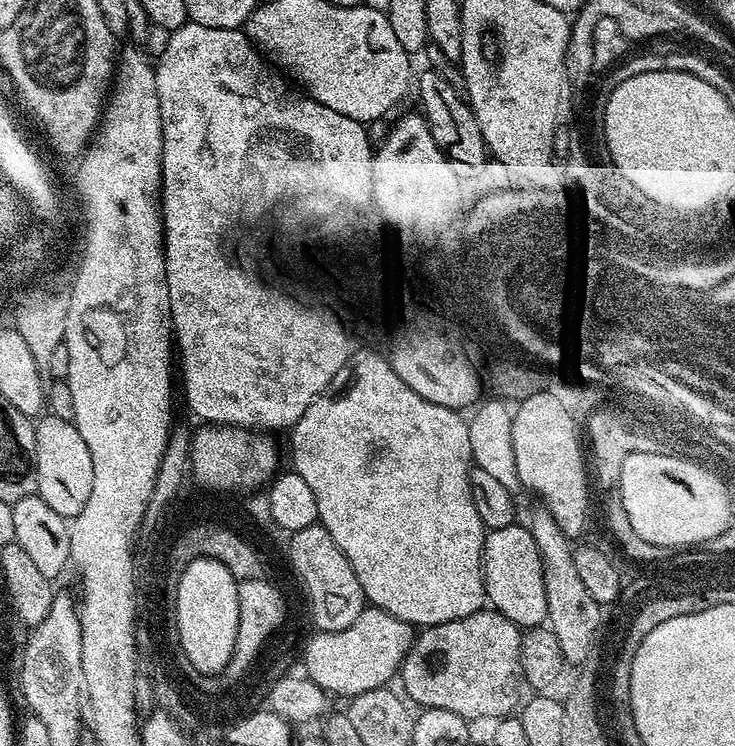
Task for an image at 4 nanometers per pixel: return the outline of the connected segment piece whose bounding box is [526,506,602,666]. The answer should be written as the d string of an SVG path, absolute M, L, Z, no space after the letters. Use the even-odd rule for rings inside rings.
M536 506L532 517L526 520L526 526L542 558L542 578L546 582L546 606L548 607L547 627L552 628L554 634L558 634L558 643L562 645L565 661L572 666L583 665L583 660L591 654L592 643L600 632L601 603L586 591L586 586L574 567L569 536L561 530L558 522L554 522L547 508Z

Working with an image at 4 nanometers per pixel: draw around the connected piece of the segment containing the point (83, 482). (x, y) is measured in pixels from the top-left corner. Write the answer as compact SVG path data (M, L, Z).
M44 414L36 425L36 491L57 514L66 518L77 516L90 498L94 486L94 462L90 458L90 446L82 442L75 423L51 414Z

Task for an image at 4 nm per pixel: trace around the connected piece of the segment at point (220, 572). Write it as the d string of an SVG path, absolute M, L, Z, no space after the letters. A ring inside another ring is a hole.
M200 556L190 562L185 572L181 574L177 584L177 636L180 648L185 652L194 670L201 675L212 678L215 674L223 673L230 656L234 651L235 638L238 635L239 614L239 583L232 576L230 570L221 561L212 560L210 557Z

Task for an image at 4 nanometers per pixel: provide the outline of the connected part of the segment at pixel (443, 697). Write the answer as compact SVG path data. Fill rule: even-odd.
M485 606L454 622L429 624L421 632L424 633L415 637L398 673L398 680L404 683L403 695L413 705L454 710L454 714L469 722L492 722L517 707L516 695L522 689L524 674L520 625L510 622L495 608Z

